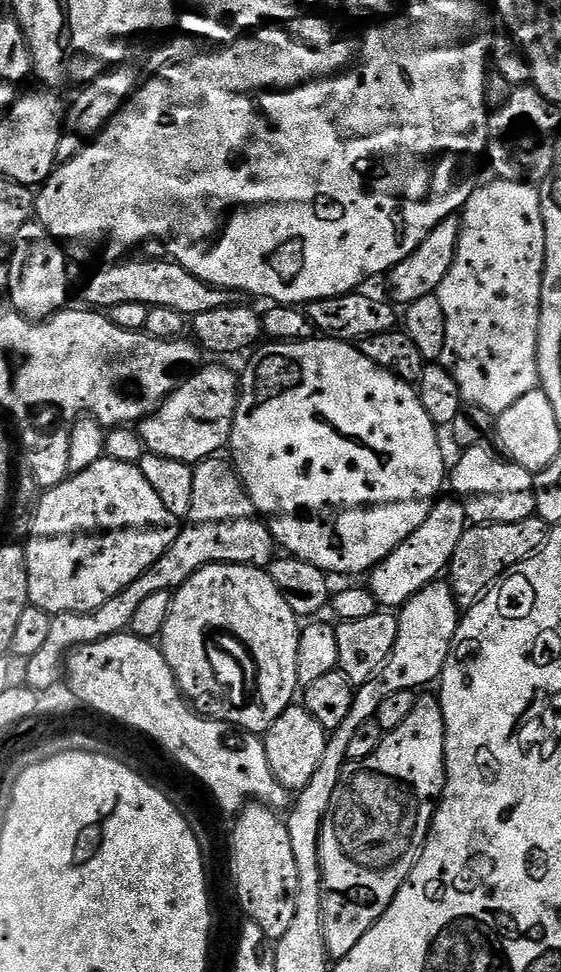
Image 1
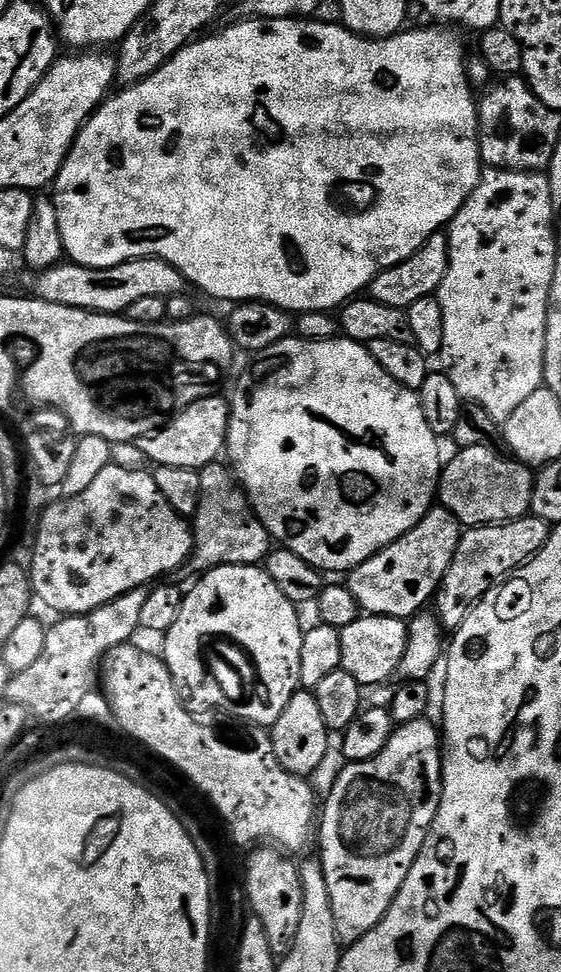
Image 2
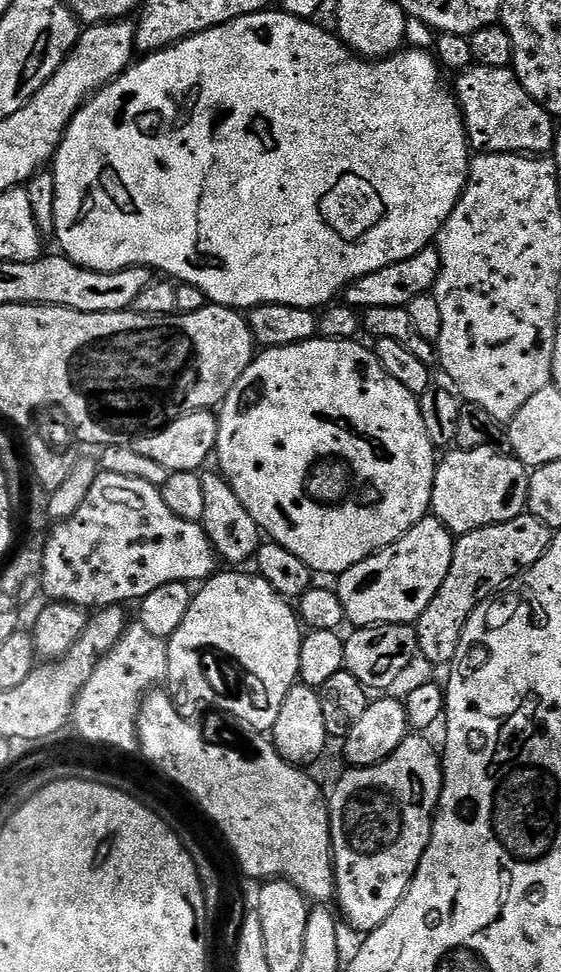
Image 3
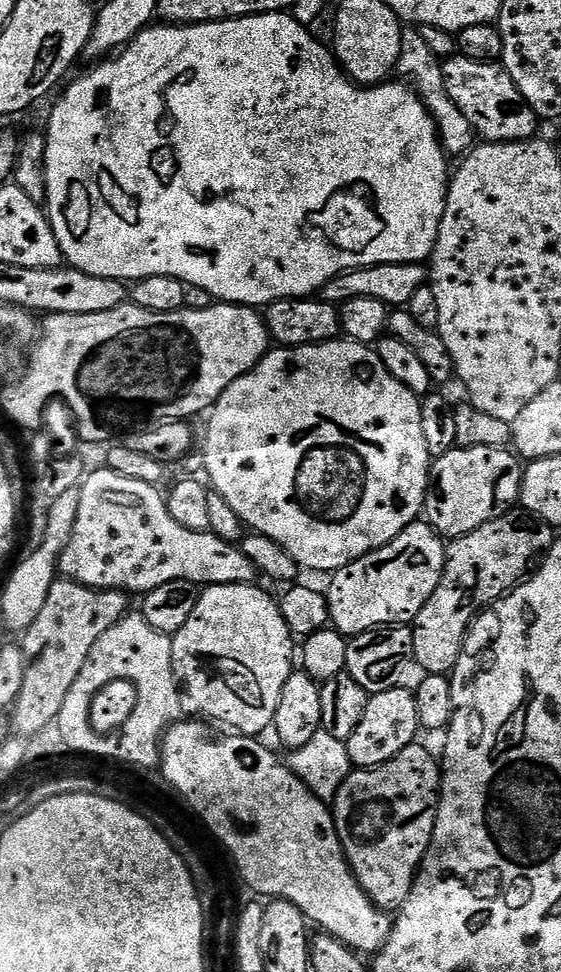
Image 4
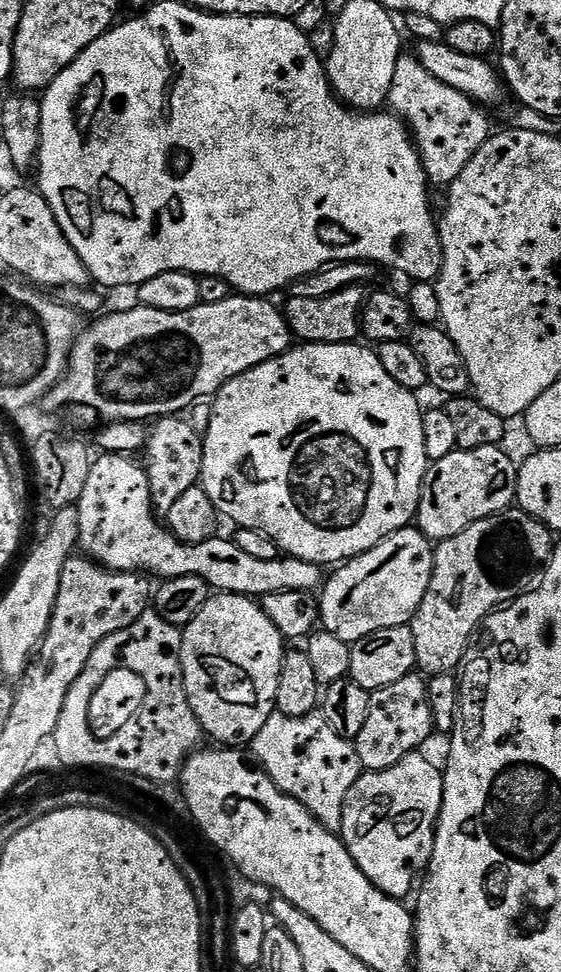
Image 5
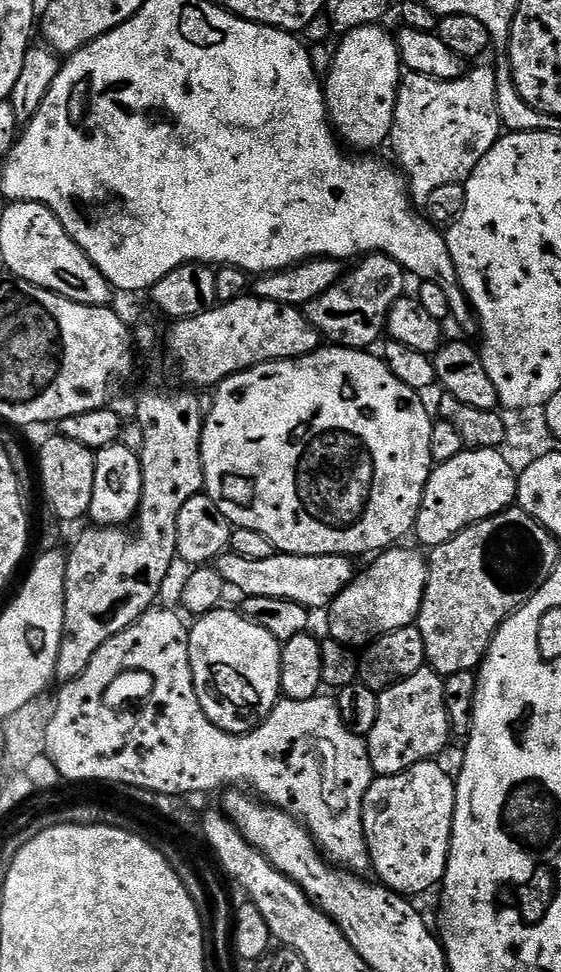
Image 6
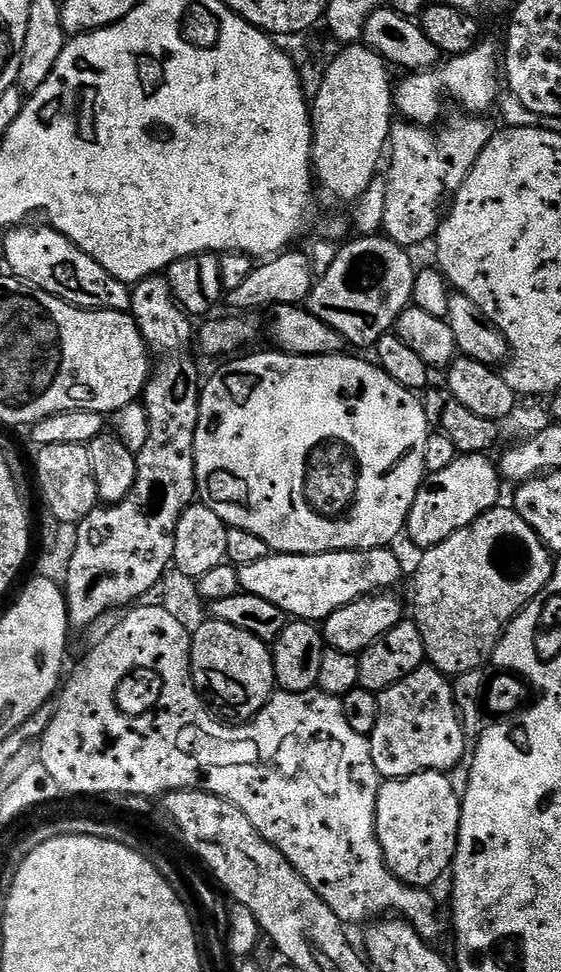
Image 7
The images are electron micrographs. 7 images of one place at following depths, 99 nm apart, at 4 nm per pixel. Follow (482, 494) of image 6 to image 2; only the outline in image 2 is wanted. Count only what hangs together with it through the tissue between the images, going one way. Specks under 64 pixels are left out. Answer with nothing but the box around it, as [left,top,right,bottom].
[438,446,534,529]

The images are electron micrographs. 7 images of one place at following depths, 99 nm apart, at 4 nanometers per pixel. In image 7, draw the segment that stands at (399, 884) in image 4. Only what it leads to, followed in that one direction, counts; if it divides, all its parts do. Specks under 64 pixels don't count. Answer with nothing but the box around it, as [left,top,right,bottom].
[376,771,462,890]

